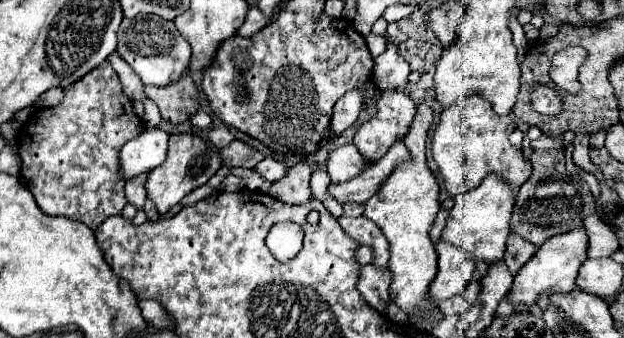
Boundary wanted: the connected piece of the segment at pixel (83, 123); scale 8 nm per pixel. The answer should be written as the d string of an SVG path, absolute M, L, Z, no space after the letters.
M110 61L66 87L64 101L56 107L36 111L30 123L26 123L16 137L22 157L22 177L28 183L38 207L46 215L66 215L86 223L92 231L96 231L96 227L108 217L122 213L126 195L124 183L118 183L118 179L124 179L122 171L118 171L118 151L122 149L122 143L130 141L142 129L142 121L134 115L132 101L124 95L118 73L112 69Z

